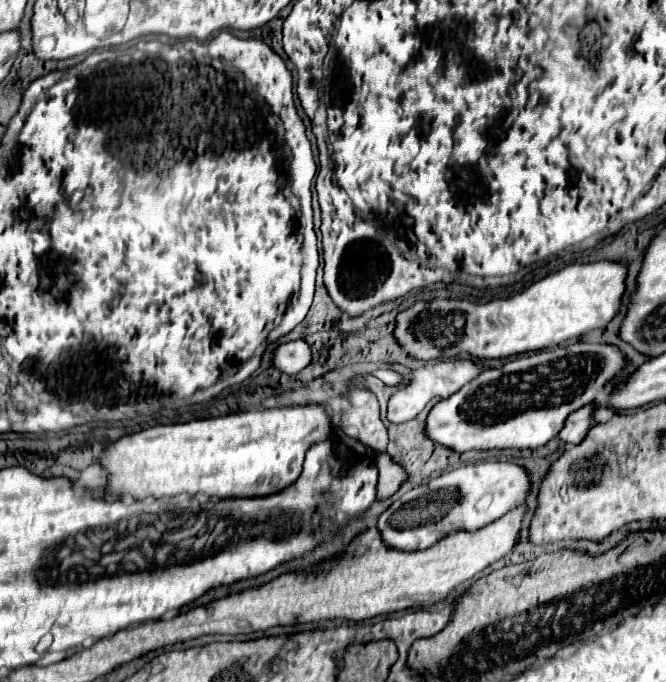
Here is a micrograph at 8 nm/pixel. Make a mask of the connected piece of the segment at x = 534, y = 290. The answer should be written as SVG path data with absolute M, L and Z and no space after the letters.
M621 262L571 264L507 300L487 304L461 300L415 302L397 316L395 336L409 356L421 360L451 360L463 354L473 358L503 358L559 346L585 332L607 326L621 310L625 280L627 266Z

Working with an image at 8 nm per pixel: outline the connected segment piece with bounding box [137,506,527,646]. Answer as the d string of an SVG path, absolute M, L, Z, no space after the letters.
M527 506L513 510L511 514L505 514L503 518L499 518L499 522L493 522L491 526L485 526L483 530L477 532L459 532L459 534L451 534L447 538L443 538L441 542L437 542L431 548L425 550L415 550L415 552L405 552L405 550L397 550L391 548L383 542L381 532L373 526L369 530L365 530L361 536L357 536L347 552L341 556L341 560L337 564L331 564L329 570L325 572L317 572L311 576L297 576L297 574L285 574L279 576L267 584L263 584L261 588L255 590L245 590L241 594L231 594L227 598L215 600L211 604L207 604L207 610L195 608L189 610L187 614L171 620L169 624L165 624L167 630L159 630L159 638L155 634L151 634L147 640L143 636L137 638L139 646L165 646L165 644L175 644L175 642L183 642L183 640L191 640L191 638L199 638L203 634L209 632L231 632L231 634L249 634L249 632L257 632L257 630L267 630L273 626L289 626L289 624L297 624L297 622L319 622L319 620L335 620L335 618L343 618L343 620L367 620L367 618L375 618L379 614L391 614L391 612L399 612L399 610L409 610L415 606L431 606L437 604L441 600L445 600L449 596L451 590L455 590L459 584L467 582L469 578L473 578L475 574L483 572L487 566L491 566L493 562L501 560L505 554L513 552L517 542L519 542L519 532L521 532L521 520L527 514Z

